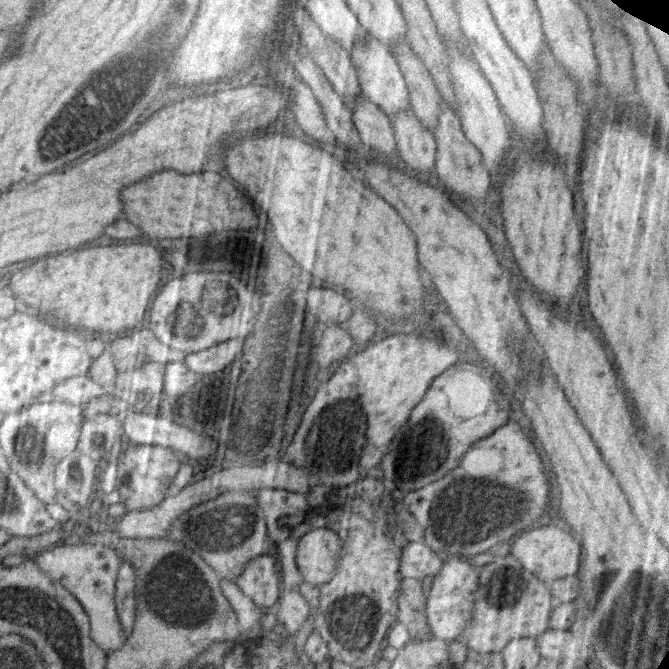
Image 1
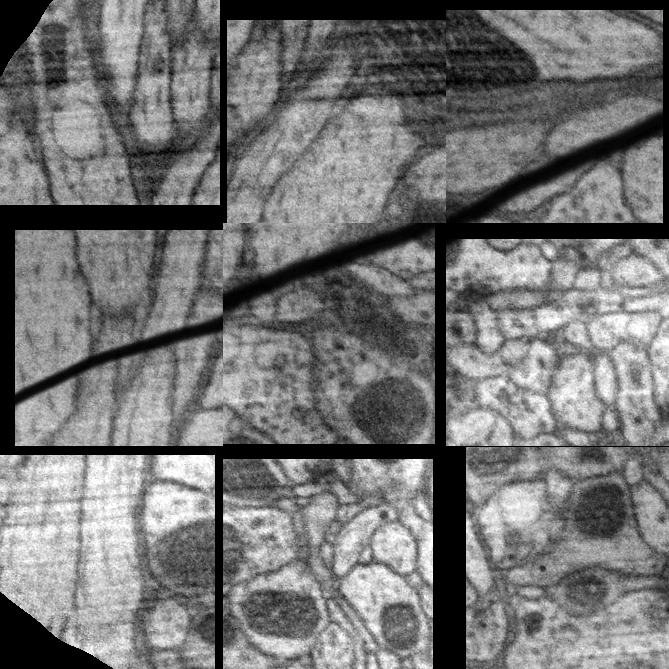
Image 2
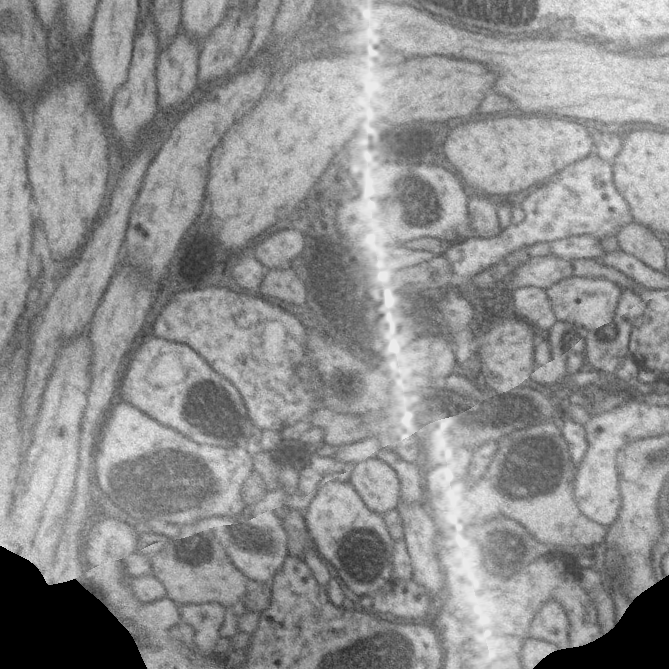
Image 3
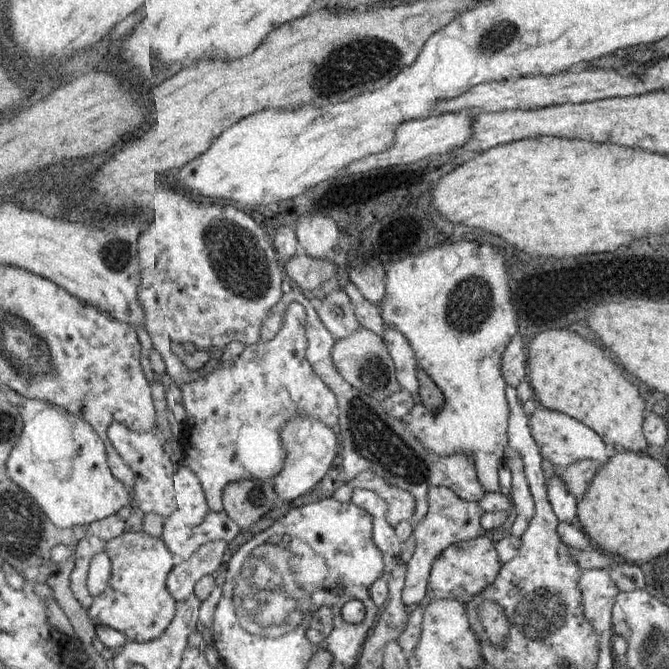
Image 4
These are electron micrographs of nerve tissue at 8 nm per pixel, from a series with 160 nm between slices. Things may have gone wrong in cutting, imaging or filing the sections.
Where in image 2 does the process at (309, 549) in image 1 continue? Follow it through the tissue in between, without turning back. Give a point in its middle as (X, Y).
(396, 543)

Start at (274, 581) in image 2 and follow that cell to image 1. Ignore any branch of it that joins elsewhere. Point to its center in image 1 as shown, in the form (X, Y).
(447, 609)

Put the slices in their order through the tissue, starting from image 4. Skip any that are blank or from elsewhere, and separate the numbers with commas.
4, 2, 3, 1

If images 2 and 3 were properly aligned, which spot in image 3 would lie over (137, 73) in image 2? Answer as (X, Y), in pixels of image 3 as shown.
(136, 2)

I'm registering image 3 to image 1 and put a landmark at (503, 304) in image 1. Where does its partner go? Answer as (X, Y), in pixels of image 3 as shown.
(118, 290)

